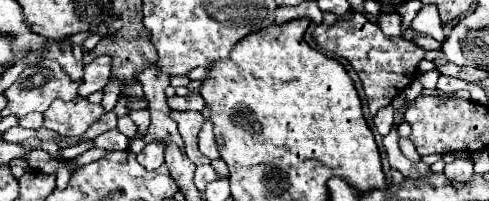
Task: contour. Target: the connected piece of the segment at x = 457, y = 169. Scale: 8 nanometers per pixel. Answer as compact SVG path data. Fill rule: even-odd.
M457 158L445 166L445 176L453 182L469 182L473 178L473 162Z

